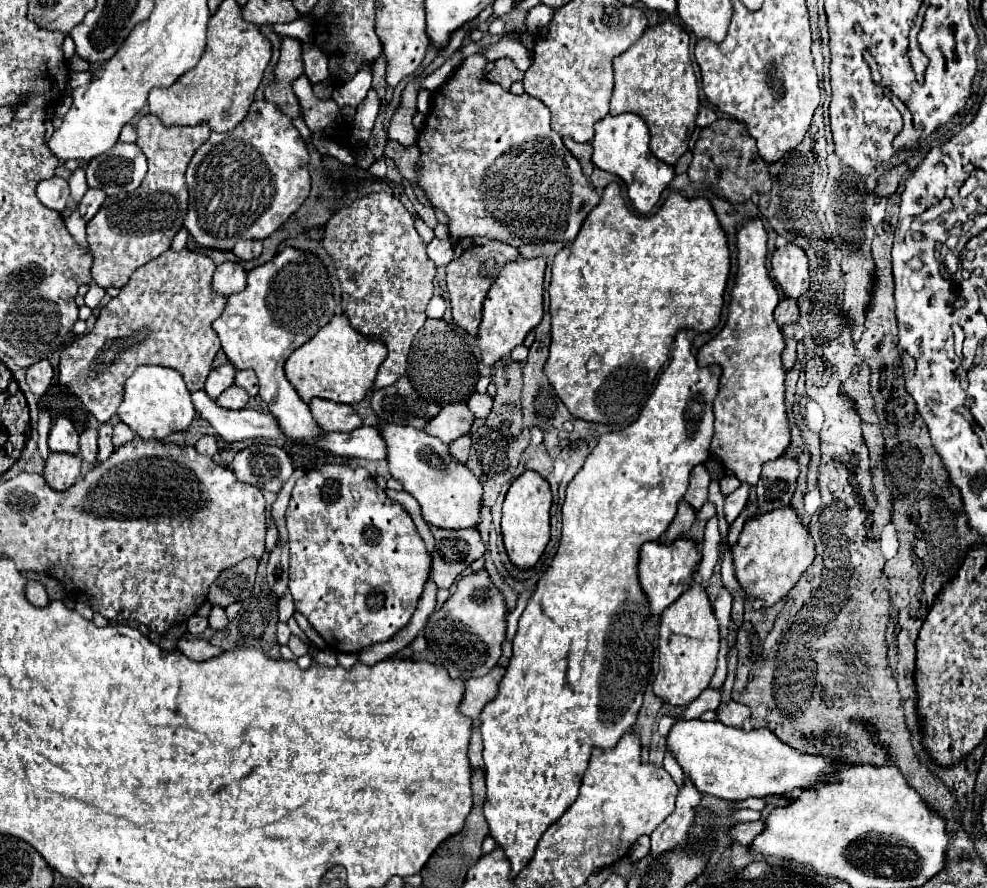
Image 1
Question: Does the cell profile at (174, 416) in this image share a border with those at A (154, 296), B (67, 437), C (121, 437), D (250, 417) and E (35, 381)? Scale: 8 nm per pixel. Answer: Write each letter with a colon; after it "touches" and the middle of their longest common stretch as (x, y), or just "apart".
A: touches (157, 365)
B: apart
C: touches (129, 427)
D: touches (192, 403)
E: apart

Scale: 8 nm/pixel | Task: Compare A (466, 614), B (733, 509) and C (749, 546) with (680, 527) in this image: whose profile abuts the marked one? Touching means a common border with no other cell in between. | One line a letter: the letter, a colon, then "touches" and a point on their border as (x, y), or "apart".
A: apart
B: apart
C: apart

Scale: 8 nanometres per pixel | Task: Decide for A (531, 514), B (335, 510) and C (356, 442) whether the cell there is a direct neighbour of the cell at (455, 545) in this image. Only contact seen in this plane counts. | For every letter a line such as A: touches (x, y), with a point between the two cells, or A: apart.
A: apart
B: touches (430, 565)
C: apart

